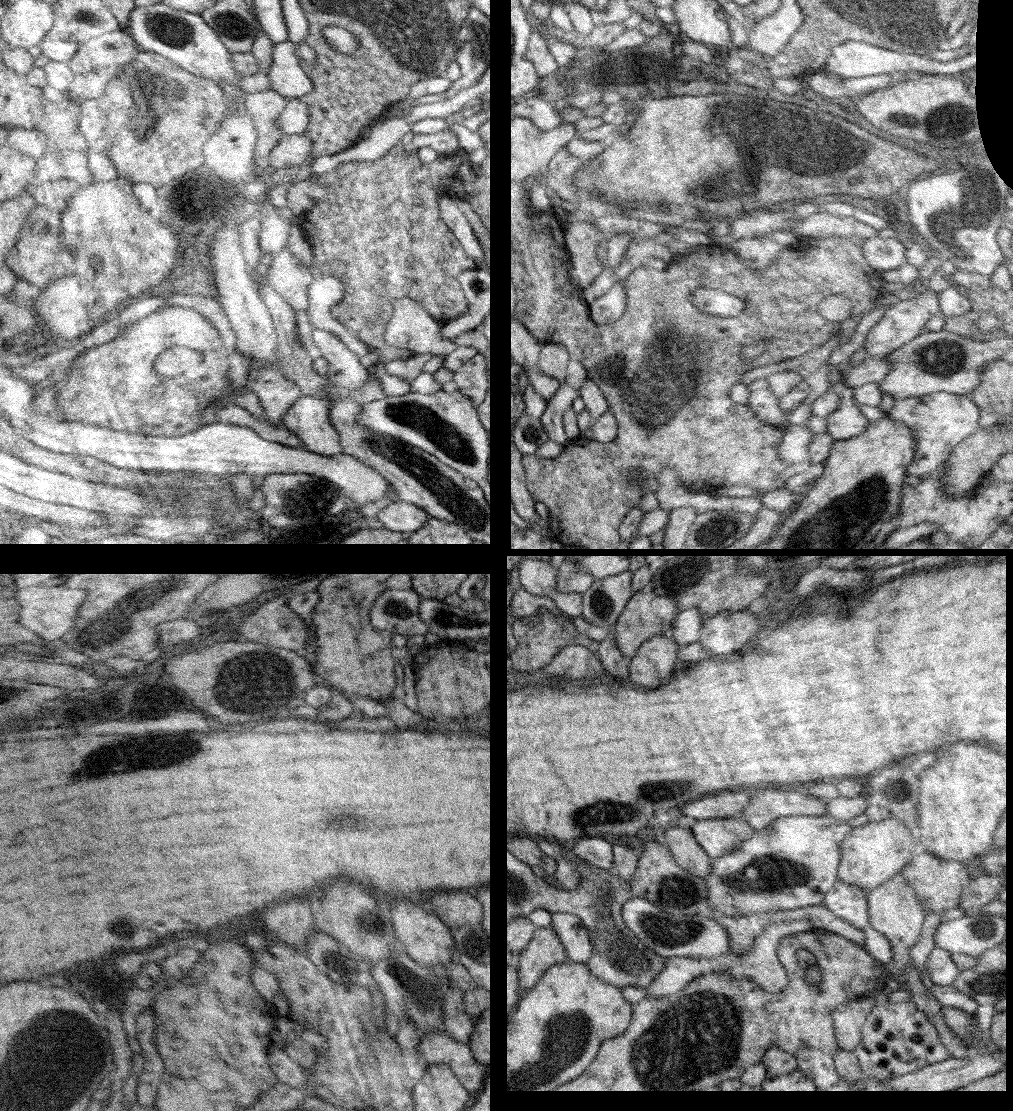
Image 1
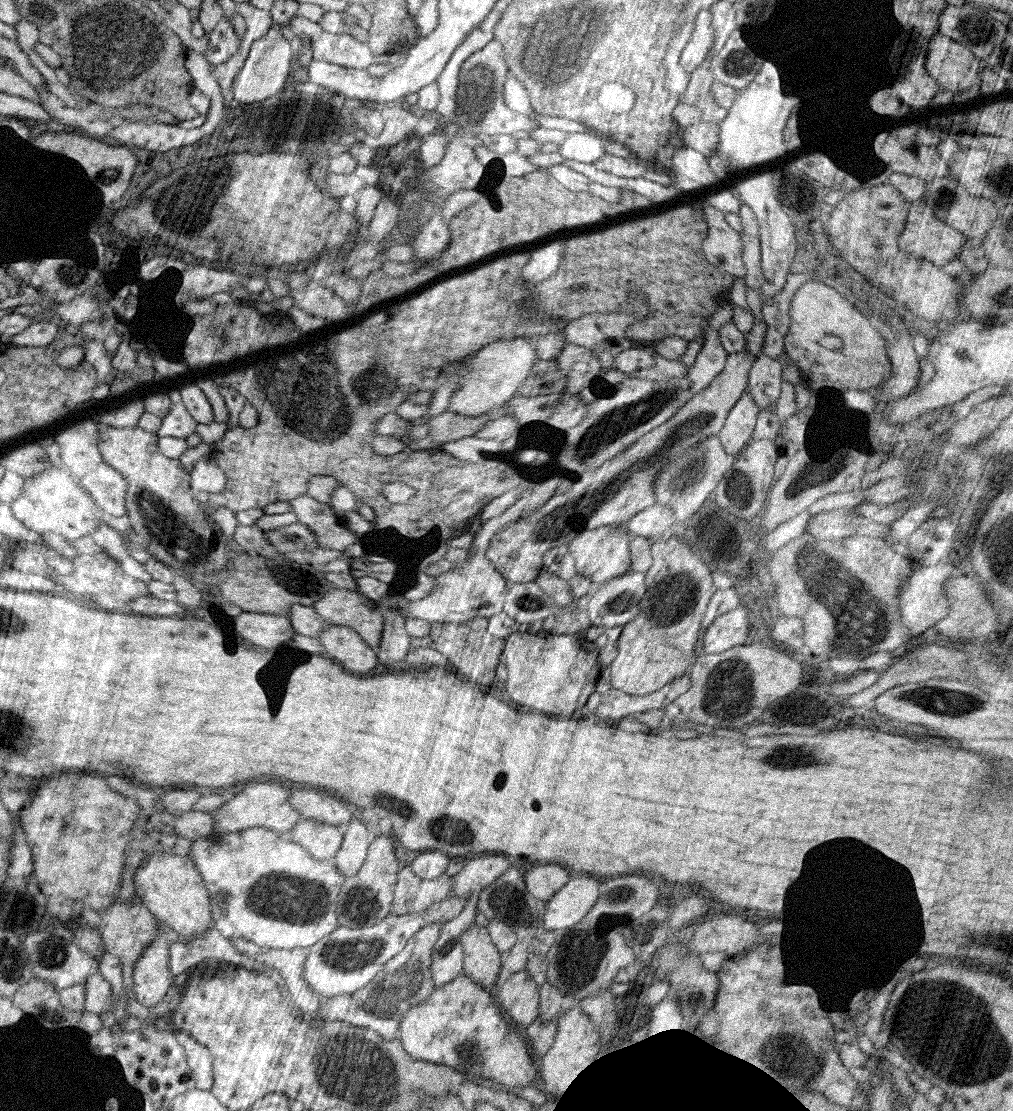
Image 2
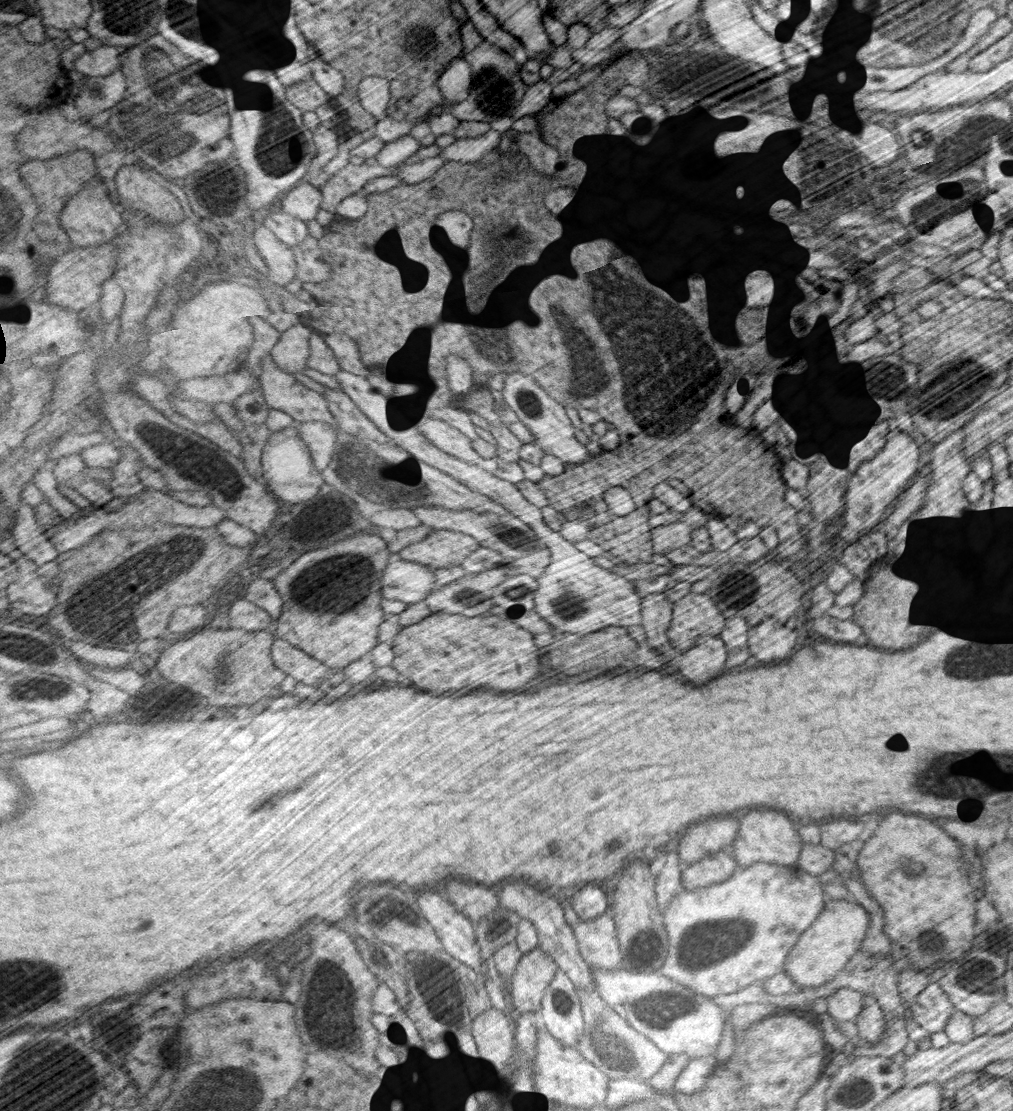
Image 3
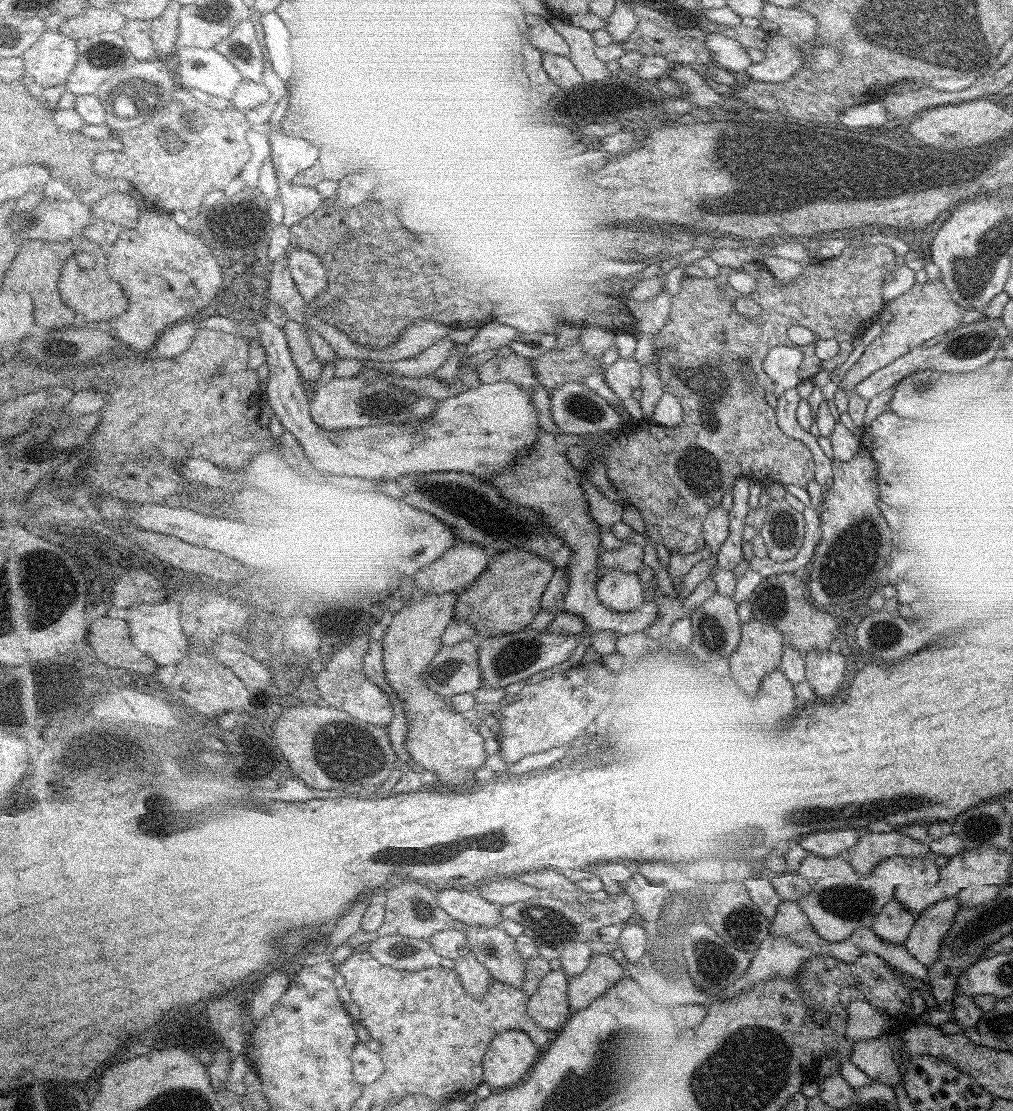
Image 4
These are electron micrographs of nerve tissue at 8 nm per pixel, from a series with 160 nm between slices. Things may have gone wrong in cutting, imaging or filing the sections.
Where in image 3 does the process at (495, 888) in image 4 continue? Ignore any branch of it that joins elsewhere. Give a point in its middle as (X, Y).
(473, 903)

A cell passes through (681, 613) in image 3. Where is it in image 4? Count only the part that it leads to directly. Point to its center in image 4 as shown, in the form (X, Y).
(760, 648)

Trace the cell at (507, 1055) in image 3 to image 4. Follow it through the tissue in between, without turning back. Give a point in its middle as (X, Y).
(549, 1007)

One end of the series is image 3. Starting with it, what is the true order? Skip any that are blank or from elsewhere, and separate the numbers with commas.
3, 2, 1, 4

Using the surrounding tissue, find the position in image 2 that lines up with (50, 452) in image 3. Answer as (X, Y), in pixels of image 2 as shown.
(945, 457)

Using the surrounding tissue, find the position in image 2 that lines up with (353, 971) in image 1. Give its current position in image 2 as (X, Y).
(647, 925)

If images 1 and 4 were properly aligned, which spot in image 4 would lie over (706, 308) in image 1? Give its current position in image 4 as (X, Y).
(744, 312)

